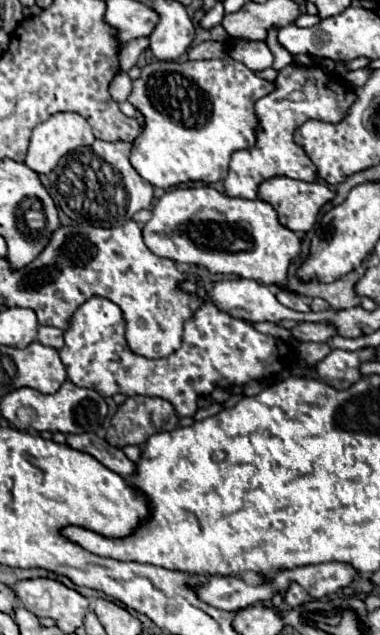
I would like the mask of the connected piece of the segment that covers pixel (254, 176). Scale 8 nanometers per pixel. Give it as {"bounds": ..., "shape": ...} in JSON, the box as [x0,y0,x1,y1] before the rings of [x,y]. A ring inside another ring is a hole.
{"bounds":[224,64,356,200],"shape":[[[288,64],[278,72],[276,90],[256,102],[256,116],[260,120],[260,134],[254,148],[238,150],[232,154],[230,172],[224,180],[226,194],[236,198],[254,200],[258,196],[258,188],[264,180],[272,176],[288,176],[296,180],[314,182],[318,172],[314,162],[306,156],[304,148],[294,144],[294,132],[306,120],[326,120],[326,122],[342,122],[348,108],[354,104],[356,94],[348,86],[342,84],[342,78],[336,72],[324,72],[320,66],[298,66]]]}

